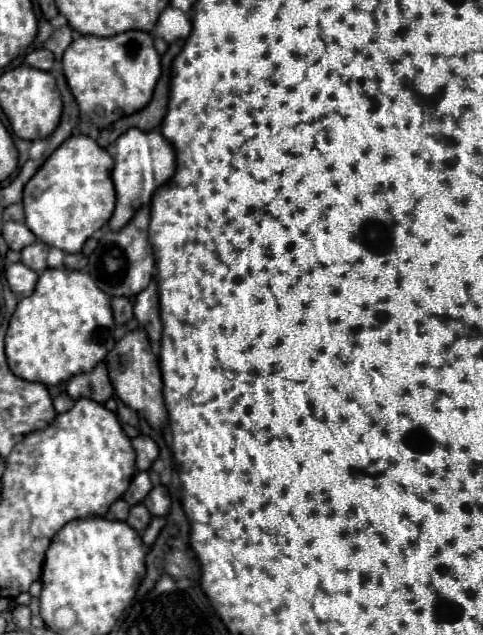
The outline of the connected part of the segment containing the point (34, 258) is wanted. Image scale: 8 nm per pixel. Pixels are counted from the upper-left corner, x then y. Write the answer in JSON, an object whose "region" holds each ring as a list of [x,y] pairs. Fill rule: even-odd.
{"region":[[[40,241],[22,249],[22,263],[36,273],[42,273],[44,269],[48,269],[46,257],[48,257],[48,245],[44,245]]]}

